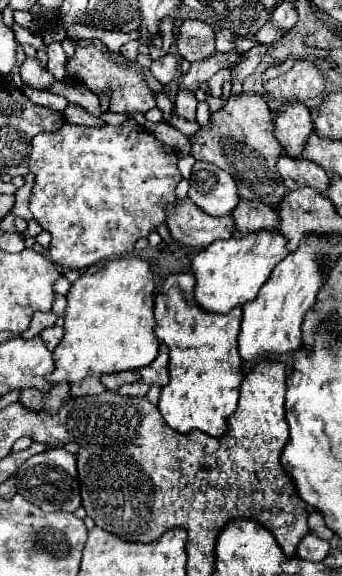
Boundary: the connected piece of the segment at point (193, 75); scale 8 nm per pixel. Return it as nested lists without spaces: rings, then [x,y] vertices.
[[[216,51],[214,55],[210,55],[208,59],[202,59],[202,61],[196,61],[190,65],[190,71],[186,75],[182,75],[180,83],[194,89],[196,85],[202,85],[206,83],[214,73],[218,73],[220,69],[228,69],[236,63],[238,59],[238,53],[236,51],[228,51],[228,53],[220,53]]]

